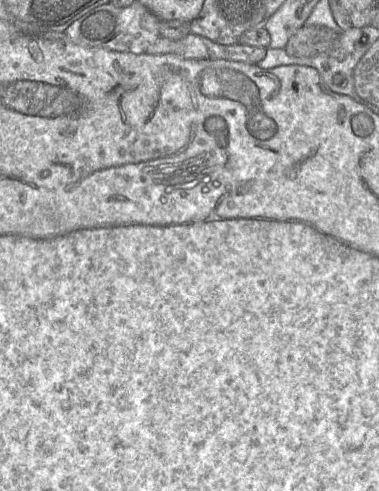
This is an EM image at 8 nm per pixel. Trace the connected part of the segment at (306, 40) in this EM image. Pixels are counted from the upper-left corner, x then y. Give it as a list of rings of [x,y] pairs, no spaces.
[[[303,25],[290,36],[284,49],[289,56],[315,57],[332,50],[338,39],[339,34],[326,26]]]

